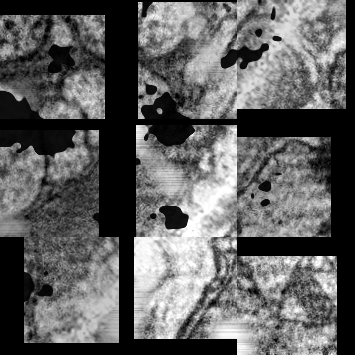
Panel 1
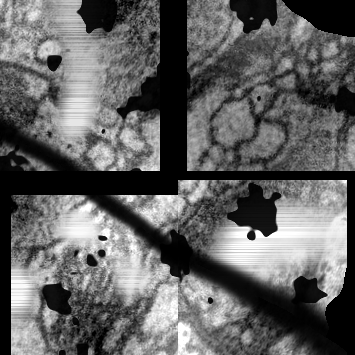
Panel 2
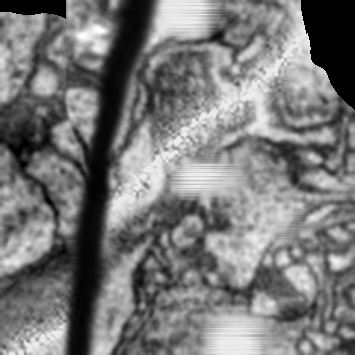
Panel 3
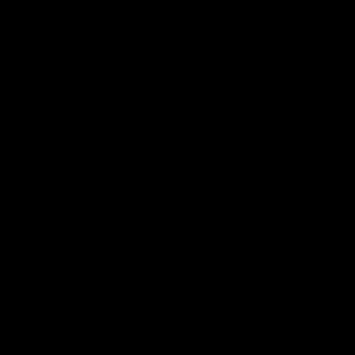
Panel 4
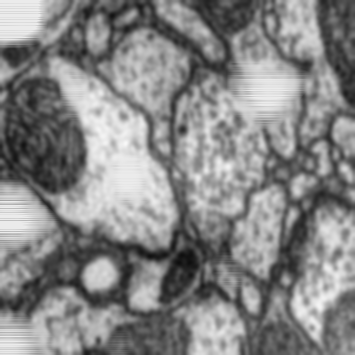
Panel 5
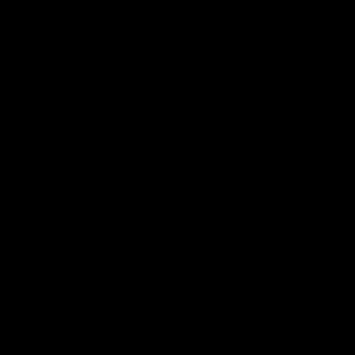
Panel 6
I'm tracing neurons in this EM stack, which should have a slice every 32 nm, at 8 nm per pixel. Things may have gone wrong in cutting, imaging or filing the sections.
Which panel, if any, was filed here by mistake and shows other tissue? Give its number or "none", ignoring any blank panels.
5

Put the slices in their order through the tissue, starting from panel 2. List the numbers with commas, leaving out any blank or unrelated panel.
2, 1, 3

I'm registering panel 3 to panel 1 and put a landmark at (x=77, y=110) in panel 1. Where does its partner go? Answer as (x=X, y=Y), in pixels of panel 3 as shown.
(x=70, y=157)

